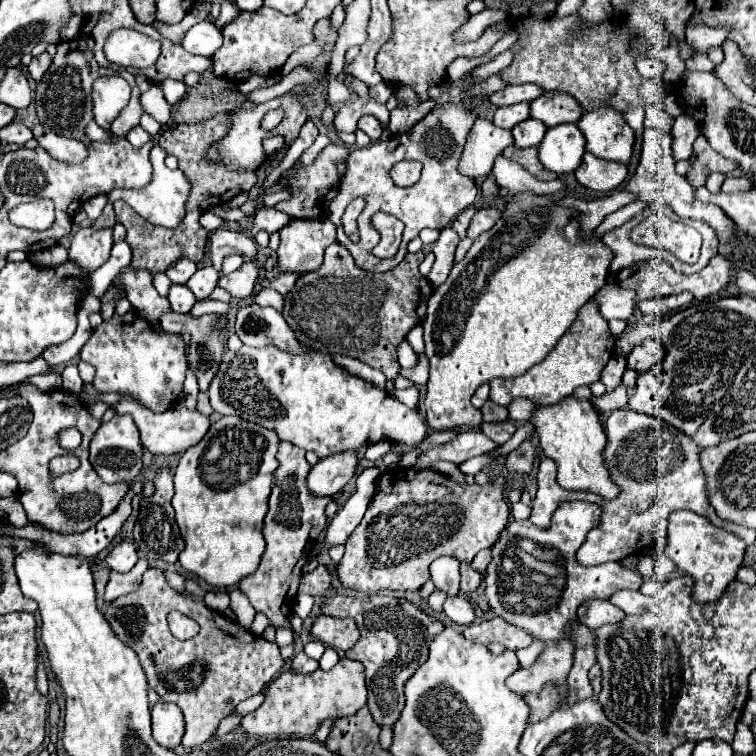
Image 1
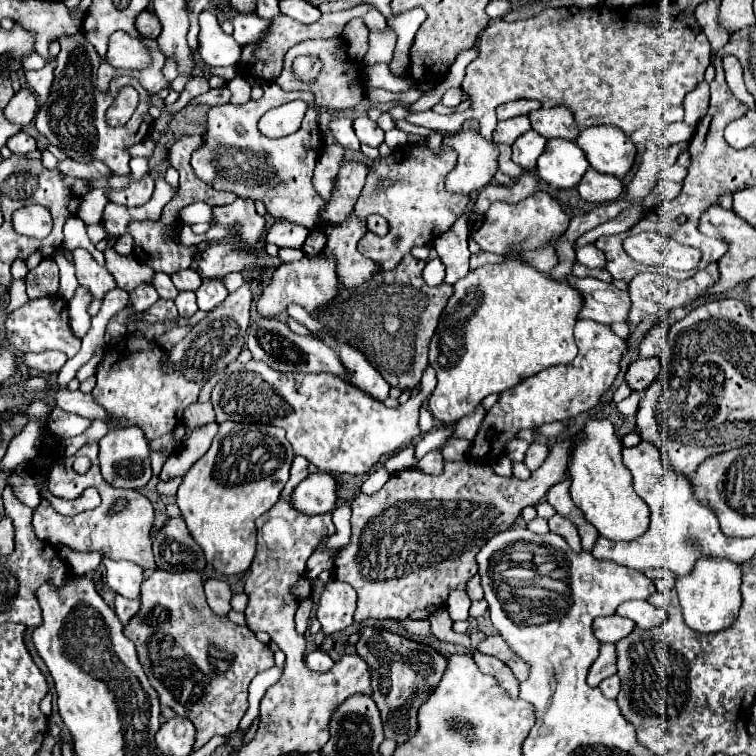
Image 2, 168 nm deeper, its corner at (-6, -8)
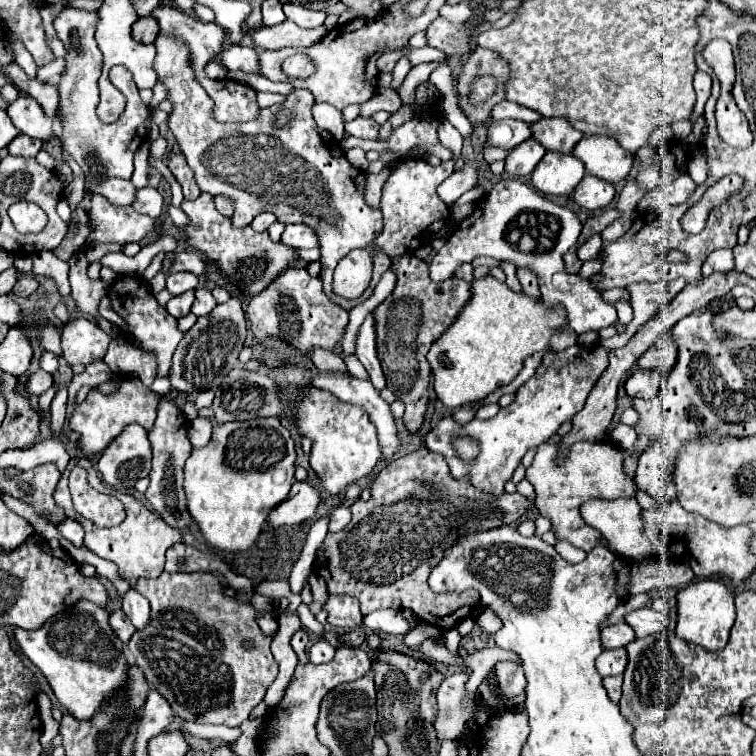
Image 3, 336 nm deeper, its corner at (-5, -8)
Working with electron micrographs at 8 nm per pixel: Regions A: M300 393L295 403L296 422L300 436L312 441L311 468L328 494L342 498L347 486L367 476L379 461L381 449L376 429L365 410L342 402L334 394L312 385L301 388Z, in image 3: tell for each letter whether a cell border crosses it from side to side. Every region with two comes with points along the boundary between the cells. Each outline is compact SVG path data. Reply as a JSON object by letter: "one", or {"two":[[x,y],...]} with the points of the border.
{"A":"one"}

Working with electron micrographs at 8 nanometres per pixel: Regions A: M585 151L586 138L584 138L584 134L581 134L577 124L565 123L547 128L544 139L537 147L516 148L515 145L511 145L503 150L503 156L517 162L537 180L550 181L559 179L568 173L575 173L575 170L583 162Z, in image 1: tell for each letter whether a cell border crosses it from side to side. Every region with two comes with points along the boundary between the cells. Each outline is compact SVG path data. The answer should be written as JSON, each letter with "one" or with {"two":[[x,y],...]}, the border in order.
{"A":{"two":[[537,147],[537,157],[540,163],[546,169],[559,176]]}}

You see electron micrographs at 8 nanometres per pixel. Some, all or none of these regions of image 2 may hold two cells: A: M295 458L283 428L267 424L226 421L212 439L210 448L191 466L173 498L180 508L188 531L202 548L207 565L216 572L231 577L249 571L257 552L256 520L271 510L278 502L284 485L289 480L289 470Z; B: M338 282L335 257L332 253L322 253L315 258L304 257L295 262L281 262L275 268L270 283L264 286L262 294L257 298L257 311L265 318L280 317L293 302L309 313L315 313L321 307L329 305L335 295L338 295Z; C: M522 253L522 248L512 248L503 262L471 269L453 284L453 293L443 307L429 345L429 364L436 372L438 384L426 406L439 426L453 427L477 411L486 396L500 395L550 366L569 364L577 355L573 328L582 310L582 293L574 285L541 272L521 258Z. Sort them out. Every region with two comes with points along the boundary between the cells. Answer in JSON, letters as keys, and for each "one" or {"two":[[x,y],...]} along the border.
{"A":"one","B":"one","C":"one"}

